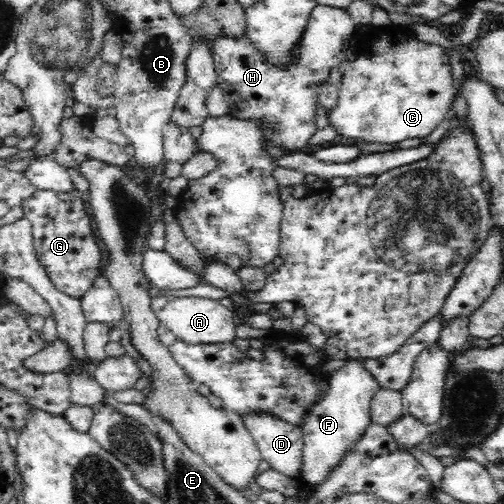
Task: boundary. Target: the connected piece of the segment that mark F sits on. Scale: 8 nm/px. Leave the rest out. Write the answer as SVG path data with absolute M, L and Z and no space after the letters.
M346 359L345 364L330 374L327 381L328 388L322 400L314 405L301 426L304 438L299 480L310 485L323 484L342 456L362 438L372 422L370 402L381 389L377 380L366 370L365 364L356 359Z

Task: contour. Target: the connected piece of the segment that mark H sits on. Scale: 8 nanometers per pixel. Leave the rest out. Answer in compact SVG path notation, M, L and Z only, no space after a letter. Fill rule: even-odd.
M318 4L295 46L295 57L285 67L266 61L264 52L254 47L248 35L240 38L222 33L213 40L217 85L222 89L229 112L242 120L254 120L268 129L268 140L290 151L302 150L318 130L316 106L318 88L328 82L334 66L345 60L344 44L353 41L360 26L346 9Z

